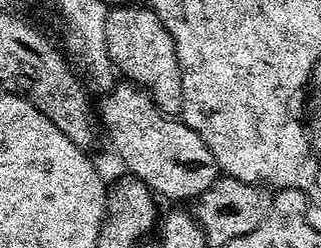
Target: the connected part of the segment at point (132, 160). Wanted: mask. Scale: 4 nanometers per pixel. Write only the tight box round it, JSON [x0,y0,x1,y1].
[99,81,219,201]

